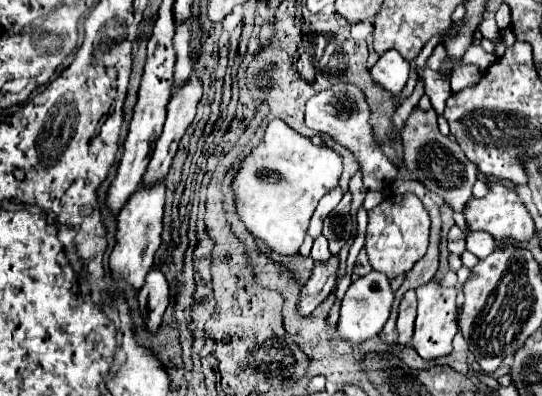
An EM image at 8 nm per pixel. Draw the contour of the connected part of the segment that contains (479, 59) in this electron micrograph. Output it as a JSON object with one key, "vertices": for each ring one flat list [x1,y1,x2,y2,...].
{"vertices":[[471,45,467,49,467,52,465,52,463,58,459,60,459,64,475,64,483,69,487,69,496,60,497,58,492,53,486,52,481,45]]}

